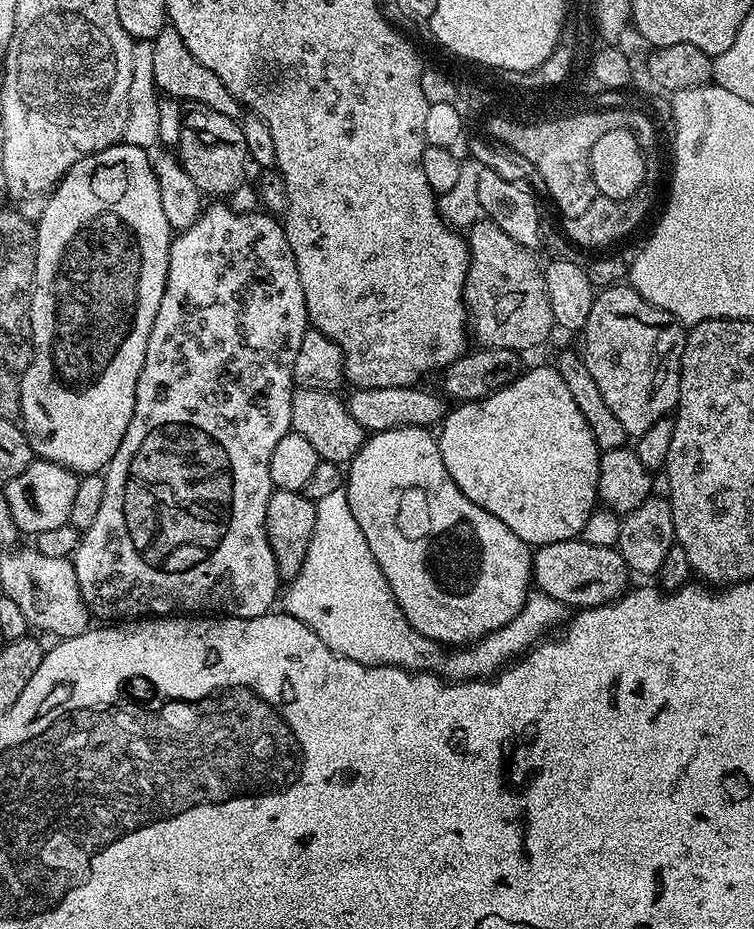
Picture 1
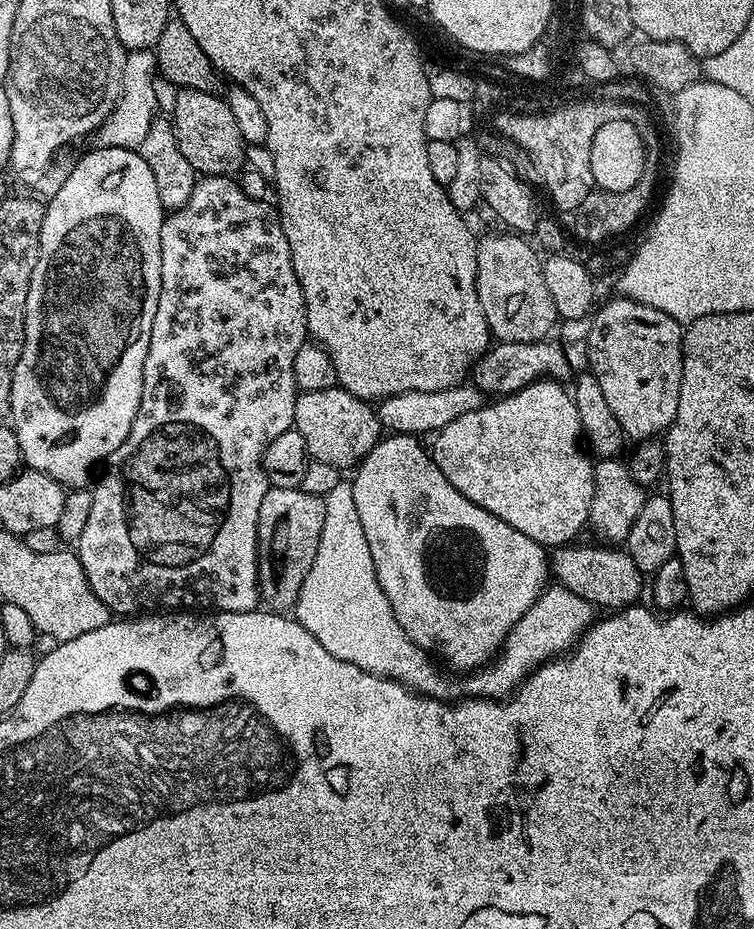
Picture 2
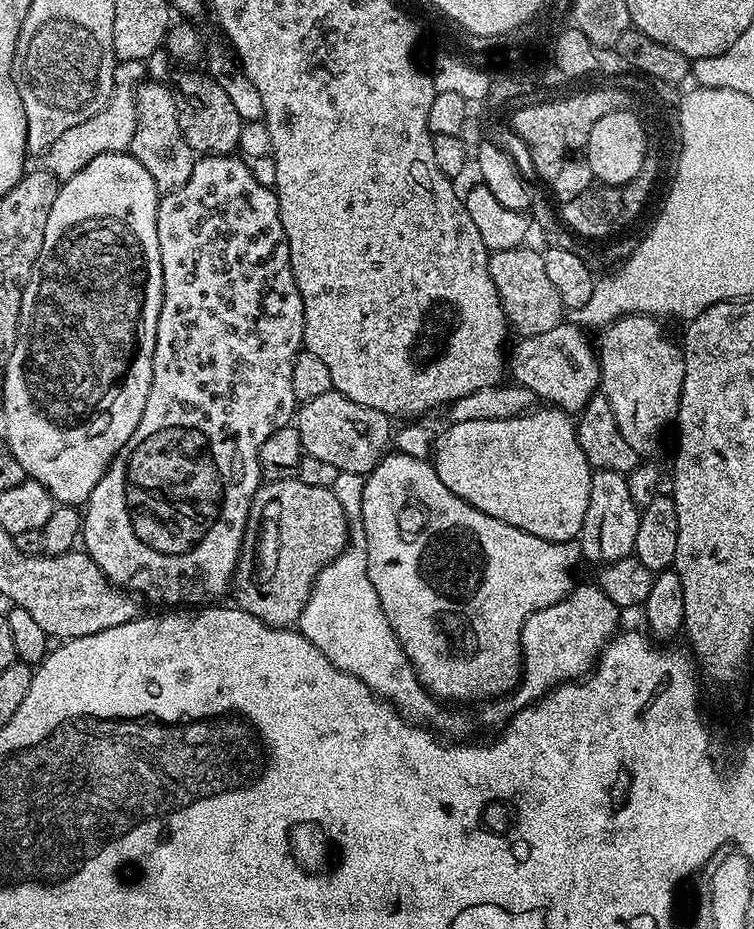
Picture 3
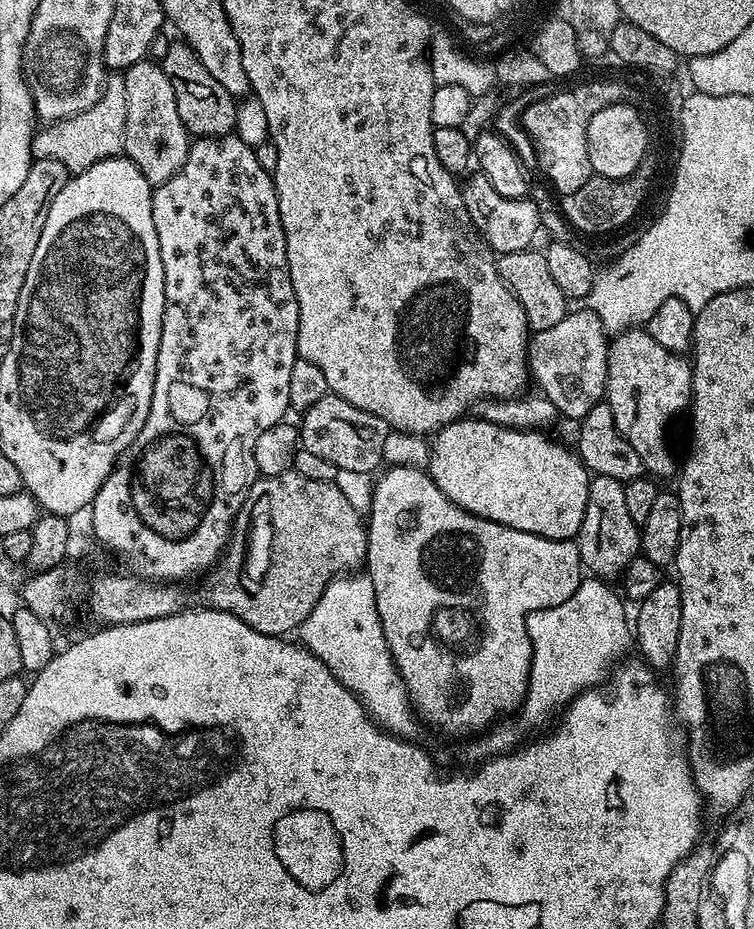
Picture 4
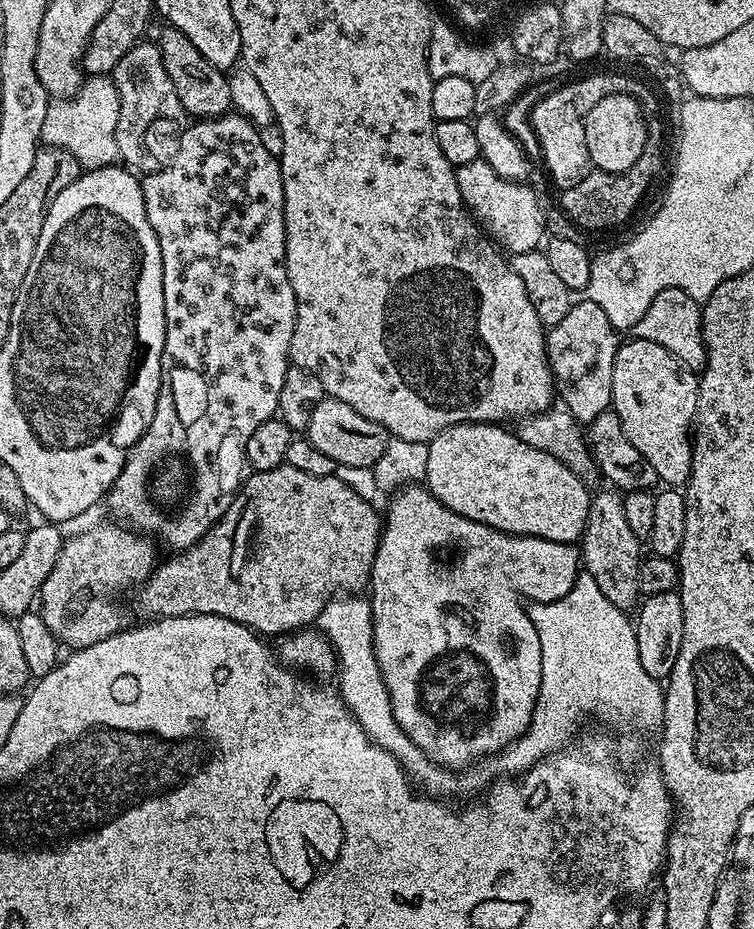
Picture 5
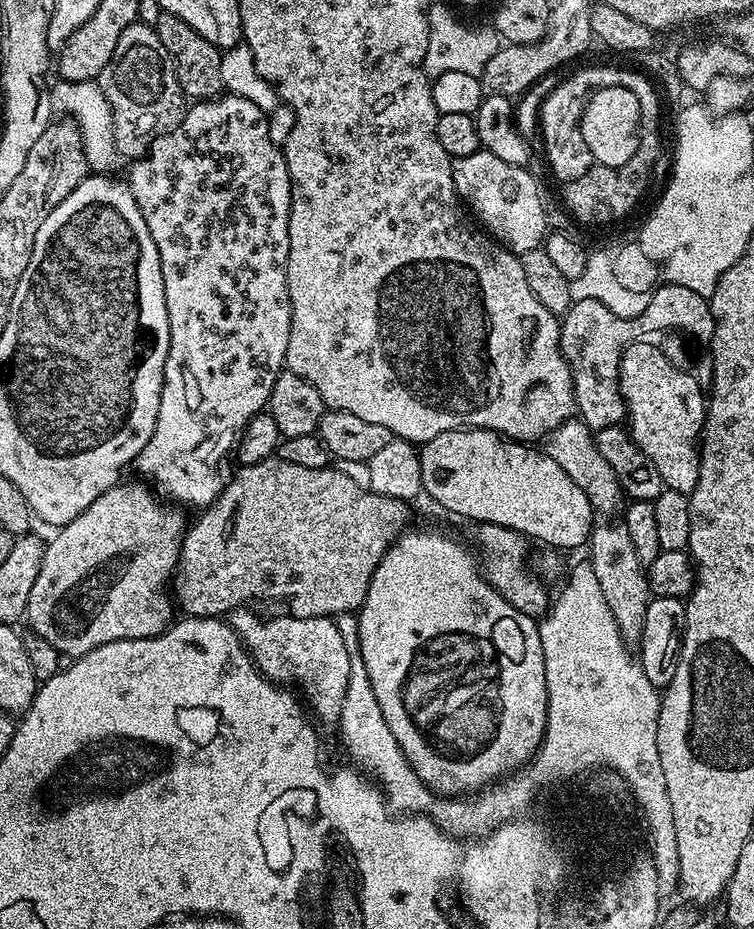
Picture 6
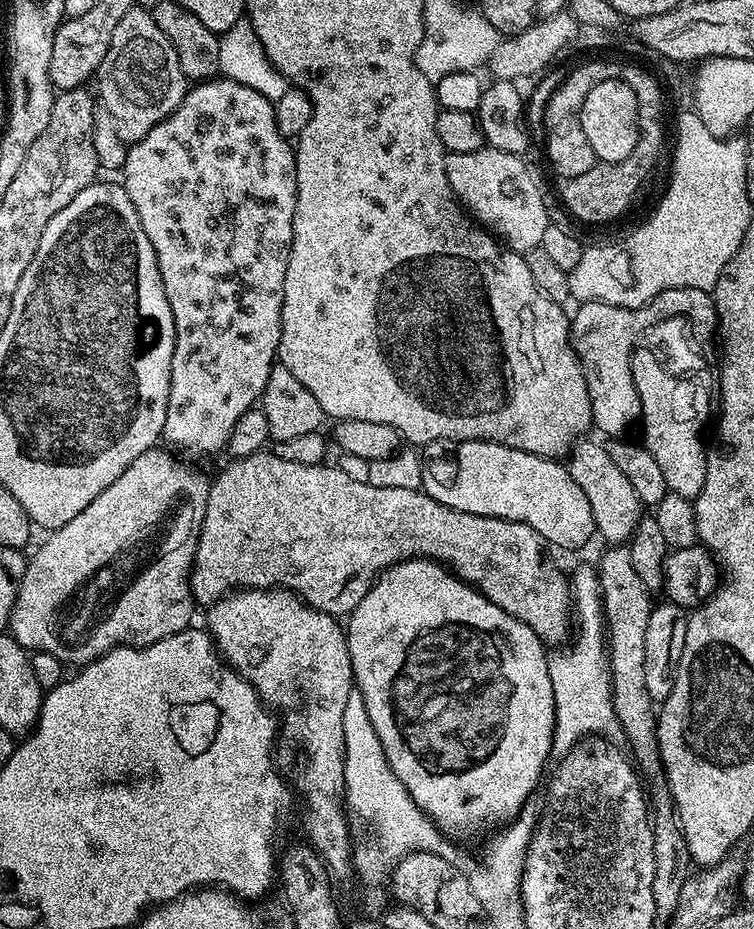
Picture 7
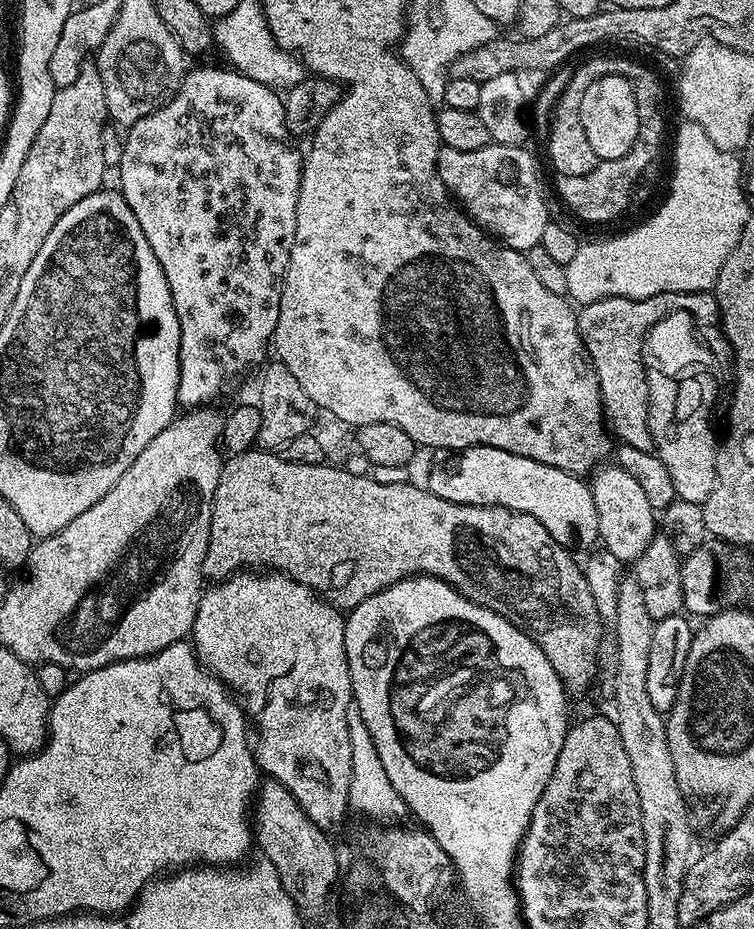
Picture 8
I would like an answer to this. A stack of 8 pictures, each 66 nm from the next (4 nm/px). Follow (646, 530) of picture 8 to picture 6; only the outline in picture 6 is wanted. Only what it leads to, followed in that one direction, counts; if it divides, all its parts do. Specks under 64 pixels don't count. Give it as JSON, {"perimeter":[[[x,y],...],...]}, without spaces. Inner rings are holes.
{"perimeter":[[[579,418],[565,420],[544,437],[542,450],[547,456],[554,458],[554,462],[558,462],[558,466],[562,466],[562,470],[566,470],[570,478],[574,478],[574,486],[578,486],[578,490],[586,494],[593,513],[600,515],[601,512],[604,515],[601,517],[608,518],[611,517],[608,516],[611,512],[621,511],[626,500],[624,491],[618,484],[618,478],[614,478],[614,470],[610,470],[606,458],[602,458],[592,429],[587,428],[583,420]]]}

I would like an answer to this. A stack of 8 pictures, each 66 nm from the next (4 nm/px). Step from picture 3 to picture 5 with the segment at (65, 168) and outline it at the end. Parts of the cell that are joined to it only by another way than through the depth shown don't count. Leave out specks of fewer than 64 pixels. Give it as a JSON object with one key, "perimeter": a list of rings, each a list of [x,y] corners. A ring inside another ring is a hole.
{"perimeter":[[[106,74],[91,75],[75,96],[49,101],[40,131],[41,143],[47,147],[66,149],[87,171],[113,167],[119,161],[115,132],[120,106],[113,79]]]}

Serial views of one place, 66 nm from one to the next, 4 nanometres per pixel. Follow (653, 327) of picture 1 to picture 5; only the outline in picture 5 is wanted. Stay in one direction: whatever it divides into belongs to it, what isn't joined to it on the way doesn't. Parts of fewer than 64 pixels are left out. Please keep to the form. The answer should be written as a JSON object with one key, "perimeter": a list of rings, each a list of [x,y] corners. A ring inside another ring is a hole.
{"perimeter":[[[625,339],[614,358],[611,411],[618,414],[626,438],[654,466],[661,485],[676,490],[687,485],[692,465],[692,433],[698,410],[697,373],[653,340]]]}

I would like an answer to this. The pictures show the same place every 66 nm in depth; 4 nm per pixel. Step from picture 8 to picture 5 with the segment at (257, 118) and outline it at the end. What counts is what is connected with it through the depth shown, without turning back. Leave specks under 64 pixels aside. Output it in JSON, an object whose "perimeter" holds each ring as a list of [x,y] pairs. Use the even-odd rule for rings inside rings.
{"perimeter":[[[225,114],[225,115],[222,115],[222,116],[214,116],[214,117],[212,117],[212,119],[211,119],[211,120],[202,120],[202,119],[197,119],[197,120],[196,120],[196,121],[195,121],[195,122],[192,122],[192,123],[189,123],[189,124],[188,124],[188,125],[187,125],[187,127],[186,127],[186,128],[185,128],[185,129],[184,129],[184,131],[183,131],[183,132],[182,132],[182,134],[181,134],[181,136],[180,136],[180,139],[179,139],[179,140],[178,140],[178,142],[177,142],[177,152],[176,152],[176,153],[175,153],[175,154],[174,154],[174,156],[173,156],[173,158],[172,158],[172,160],[171,160],[171,163],[168,163],[168,164],[167,164],[167,165],[165,165],[165,167],[164,167],[164,168],[160,168],[160,169],[159,169],[159,170],[158,170],[158,171],[156,171],[156,172],[149,172],[149,173],[147,173],[147,175],[145,175],[145,176],[144,176],[144,177],[143,177],[143,180],[142,180],[142,183],[141,183],[141,186],[140,186],[140,189],[141,189],[141,190],[142,190],[142,194],[143,194],[143,195],[144,195],[144,205],[145,205],[145,206],[146,206],[146,218],[147,218],[147,219],[148,219],[148,221],[149,221],[149,222],[150,222],[150,226],[151,226],[151,227],[152,227],[152,229],[153,229],[153,230],[154,230],[154,234],[155,234],[155,235],[156,235],[156,237],[157,237],[157,238],[158,238],[158,246],[159,246],[159,247],[160,247],[160,253],[161,253],[161,254],[162,254],[162,282],[163,282],[163,283],[164,283],[164,285],[163,285],[163,286],[162,286],[162,298],[163,298],[163,299],[164,299],[164,317],[165,317],[165,318],[166,318],[166,338],[165,338],[165,339],[164,339],[164,362],[163,362],[163,365],[162,365],[162,387],[161,387],[161,389],[160,389],[160,393],[159,393],[159,394],[158,394],[158,398],[157,398],[157,399],[156,399],[156,413],[155,413],[155,414],[154,414],[154,418],[153,418],[153,419],[152,419],[152,421],[151,421],[151,422],[150,422],[150,426],[149,426],[149,427],[148,427],[148,429],[146,429],[146,430],[145,430],[145,432],[144,432],[144,433],[142,433],[142,434],[141,434],[141,436],[140,436],[140,441],[139,441],[139,442],[137,442],[137,444],[136,444],[136,445],[135,445],[135,446],[134,446],[134,447],[133,447],[133,448],[129,448],[129,449],[128,449],[128,456],[127,456],[127,457],[126,457],[126,458],[125,458],[125,459],[124,459],[124,465],[123,465],[123,466],[122,466],[122,470],[121,470],[121,471],[120,471],[120,473],[119,473],[119,474],[118,474],[118,478],[117,478],[117,479],[116,479],[116,482],[115,482],[115,485],[114,485],[114,487],[113,487],[113,489],[112,489],[112,491],[111,491],[111,493],[110,493],[110,500],[111,500],[111,499],[112,499],[112,512],[113,512],[113,514],[114,514],[114,515],[116,515],[116,516],[118,516],[118,517],[116,517],[116,518],[117,518],[117,519],[120,519],[120,520],[123,520],[123,519],[122,519],[122,518],[130,518],[130,519],[131,519],[131,520],[132,520],[132,521],[134,521],[134,522],[138,522],[138,523],[139,523],[139,524],[140,524],[140,525],[141,525],[141,526],[140,526],[140,525],[138,525],[138,526],[139,526],[139,527],[140,527],[140,528],[141,528],[141,529],[142,529],[142,530],[143,530],[143,531],[146,531],[146,532],[149,532],[149,533],[150,533],[150,534],[151,534],[151,535],[154,535],[154,534],[158,534],[158,536],[159,536],[159,538],[160,538],[160,540],[161,540],[161,541],[160,541],[160,540],[159,540],[159,543],[160,543],[160,544],[161,544],[161,545],[163,545],[163,544],[162,544],[162,543],[164,543],[164,544],[165,544],[165,546],[166,546],[166,547],[168,547],[168,548],[176,548],[176,549],[172,549],[172,550],[183,550],[183,549],[185,549],[185,548],[188,548],[188,547],[189,547],[189,546],[191,546],[191,545],[192,545],[192,544],[197,544],[197,543],[198,543],[198,541],[199,541],[199,540],[200,540],[200,539],[202,539],[202,538],[203,538],[203,536],[205,536],[205,535],[206,535],[206,533],[207,533],[207,532],[208,532],[208,531],[209,531],[209,530],[210,530],[210,529],[211,529],[211,528],[213,528],[213,527],[214,527],[214,526],[215,526],[215,524],[217,524],[217,522],[218,522],[218,521],[220,521],[220,519],[221,519],[221,518],[222,518],[222,514],[223,514],[223,513],[224,513],[224,512],[225,512],[225,511],[226,511],[226,509],[227,509],[227,508],[228,508],[228,504],[229,504],[229,503],[230,503],[230,502],[231,502],[231,501],[232,501],[232,497],[233,497],[233,496],[235,496],[235,495],[236,495],[236,491],[237,491],[237,490],[238,490],[238,489],[240,489],[240,485],[241,485],[241,483],[242,483],[242,481],[243,481],[243,480],[244,480],[244,479],[245,479],[245,476],[246,476],[246,461],[245,461],[245,459],[244,459],[244,447],[245,447],[245,446],[246,446],[246,442],[247,442],[247,441],[248,441],[248,439],[249,439],[249,438],[250,438],[250,434],[252,434],[252,433],[253,433],[253,432],[254,432],[254,430],[258,430],[258,426],[260,426],[260,425],[261,425],[261,424],[262,424],[262,422],[266,422],[266,421],[267,421],[267,420],[271,420],[271,419],[273,419],[273,417],[275,417],[275,416],[276,416],[276,415],[277,415],[277,412],[278,412],[278,409],[279,409],[279,406],[280,406],[280,390],[281,390],[281,388],[282,388],[282,382],[283,382],[283,381],[284,381],[284,379],[285,379],[285,378],[286,378],[286,370],[287,370],[287,369],[288,369],[288,368],[289,368],[289,366],[290,366],[290,361],[289,361],[289,358],[288,358],[288,351],[289,351],[289,350],[290,350],[290,338],[294,338],[294,322],[295,322],[295,321],[296,321],[296,299],[295,299],[295,298],[294,298],[294,290],[293,290],[293,289],[292,289],[292,287],[291,287],[291,286],[290,286],[290,282],[289,282],[289,281],[288,281],[288,271],[287,271],[287,270],[286,270],[286,266],[285,266],[285,265],[284,265],[284,255],[285,255],[285,254],[286,254],[286,230],[285,230],[285,229],[284,229],[284,187],[283,187],[283,186],[282,186],[282,174],[281,174],[281,173],[280,173],[280,161],[279,161],[279,159],[277,159],[277,157],[275,157],[275,156],[271,156],[271,154],[269,154],[269,153],[267,153],[267,152],[266,152],[266,149],[264,149],[264,148],[263,148],[263,146],[262,146],[262,145],[260,145],[260,140],[259,140],[259,131],[258,131],[258,130],[257,130],[257,128],[255,128],[255,127],[254,127],[254,126],[253,126],[253,124],[251,124],[251,123],[250,123],[250,121],[248,121],[248,119],[246,119],[246,117],[245,117],[245,116],[241,116],[241,115],[239,115],[239,114]]]}

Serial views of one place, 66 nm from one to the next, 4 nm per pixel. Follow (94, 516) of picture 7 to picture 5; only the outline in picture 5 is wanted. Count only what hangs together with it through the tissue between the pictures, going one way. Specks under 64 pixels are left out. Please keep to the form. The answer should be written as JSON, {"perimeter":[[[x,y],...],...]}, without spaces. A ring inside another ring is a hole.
{"perimeter":[[[112,523],[88,528],[77,536],[69,535],[58,554],[58,562],[54,562],[54,570],[46,574],[46,582],[40,587],[40,616],[61,645],[68,647],[69,644],[72,650],[94,646],[94,642],[102,642],[102,638],[110,638],[121,631],[126,621],[116,599],[131,584],[139,585],[147,580],[158,564],[157,545],[152,545],[147,535]]]}

